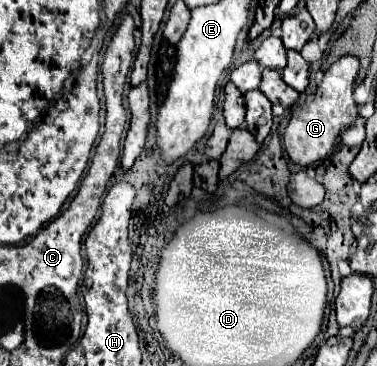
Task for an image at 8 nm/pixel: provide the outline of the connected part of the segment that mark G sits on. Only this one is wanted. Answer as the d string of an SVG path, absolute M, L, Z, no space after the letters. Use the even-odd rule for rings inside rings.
M343 56L337 62L331 64L331 68L325 72L323 76L323 84L321 88L317 88L317 100L313 100L311 104L303 106L287 124L285 128L285 150L289 154L289 158L299 164L299 166L309 166L317 160L323 160L337 136L355 122L357 118L357 104L353 100L353 86L355 86L355 78L359 72L359 60L355 56Z

